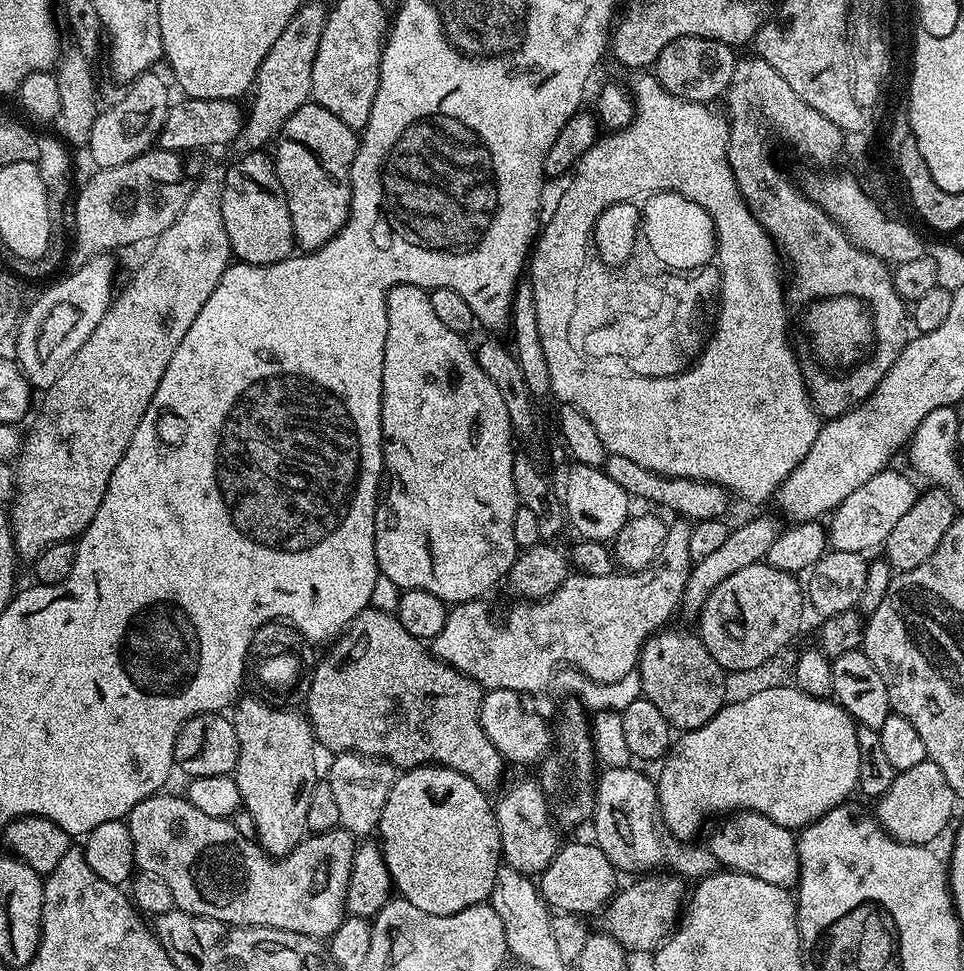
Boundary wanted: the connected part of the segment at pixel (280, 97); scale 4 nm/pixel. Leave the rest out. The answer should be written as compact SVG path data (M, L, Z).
M301 3L286 30L278 34L278 42L270 46L270 54L266 54L250 92L252 105L247 105L244 126L234 141L237 153L258 152L271 145L279 136L286 118L290 118L290 114L294 114L294 110L298 110L303 104L309 103L312 95L314 54L318 54L325 15L325 5Z

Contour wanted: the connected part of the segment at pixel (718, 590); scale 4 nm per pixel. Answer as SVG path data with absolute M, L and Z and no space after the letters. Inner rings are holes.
M757 562L742 566L742 570L714 586L698 613L698 635L725 673L752 672L774 659L795 638L800 615L806 609L805 589L796 580L793 573Z

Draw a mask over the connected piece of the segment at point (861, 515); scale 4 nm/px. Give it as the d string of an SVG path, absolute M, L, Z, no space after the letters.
M885 470L874 474L870 482L858 486L858 490L854 490L854 494L849 494L838 505L836 511L831 513L826 524L831 551L864 554L867 553L867 548L879 549L890 530L894 530L894 522L898 522L898 518L903 518L906 510L914 506L918 488L915 488L902 473L892 471Z

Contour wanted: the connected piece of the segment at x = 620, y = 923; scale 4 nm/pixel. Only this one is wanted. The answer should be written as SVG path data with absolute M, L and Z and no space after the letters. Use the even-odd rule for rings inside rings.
M644 874L633 884L628 884L613 895L603 909L603 931L613 936L629 953L655 953L656 949L672 935L686 904L685 881L676 874Z

